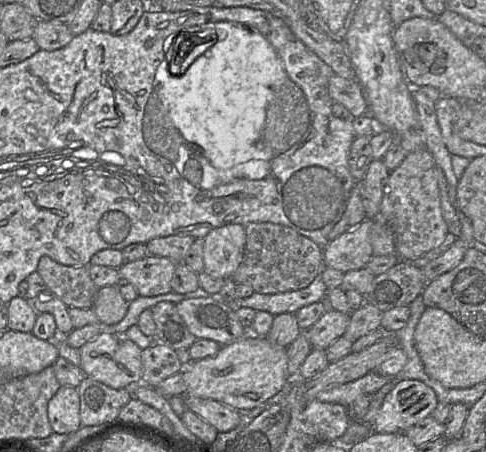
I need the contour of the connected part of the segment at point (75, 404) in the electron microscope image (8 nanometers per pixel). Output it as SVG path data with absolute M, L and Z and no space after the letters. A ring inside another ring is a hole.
M61 386L48 403L48 418L55 433L71 435L81 428L77 387Z

